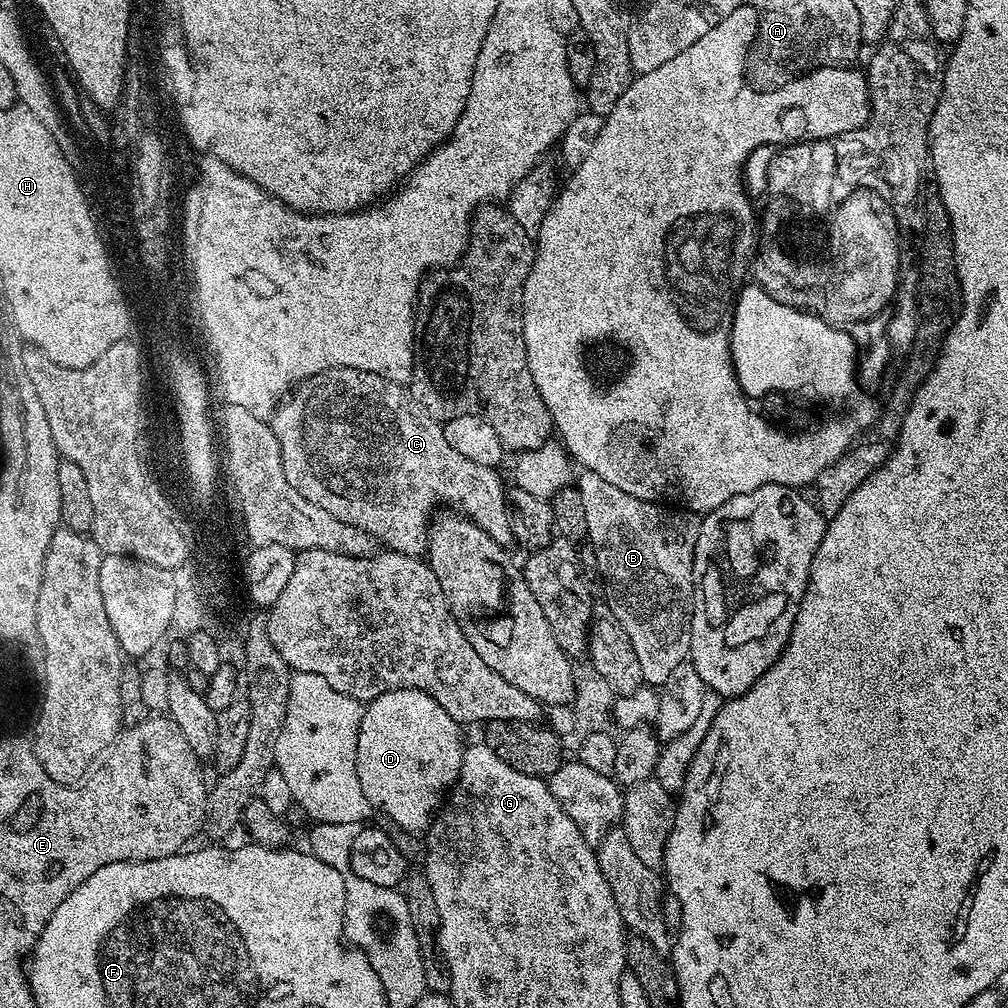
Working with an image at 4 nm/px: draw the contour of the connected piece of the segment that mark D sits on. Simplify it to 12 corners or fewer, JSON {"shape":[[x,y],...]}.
{"shape":[[430,694],[367,701],[356,765],[377,813],[427,833],[462,728]]}

